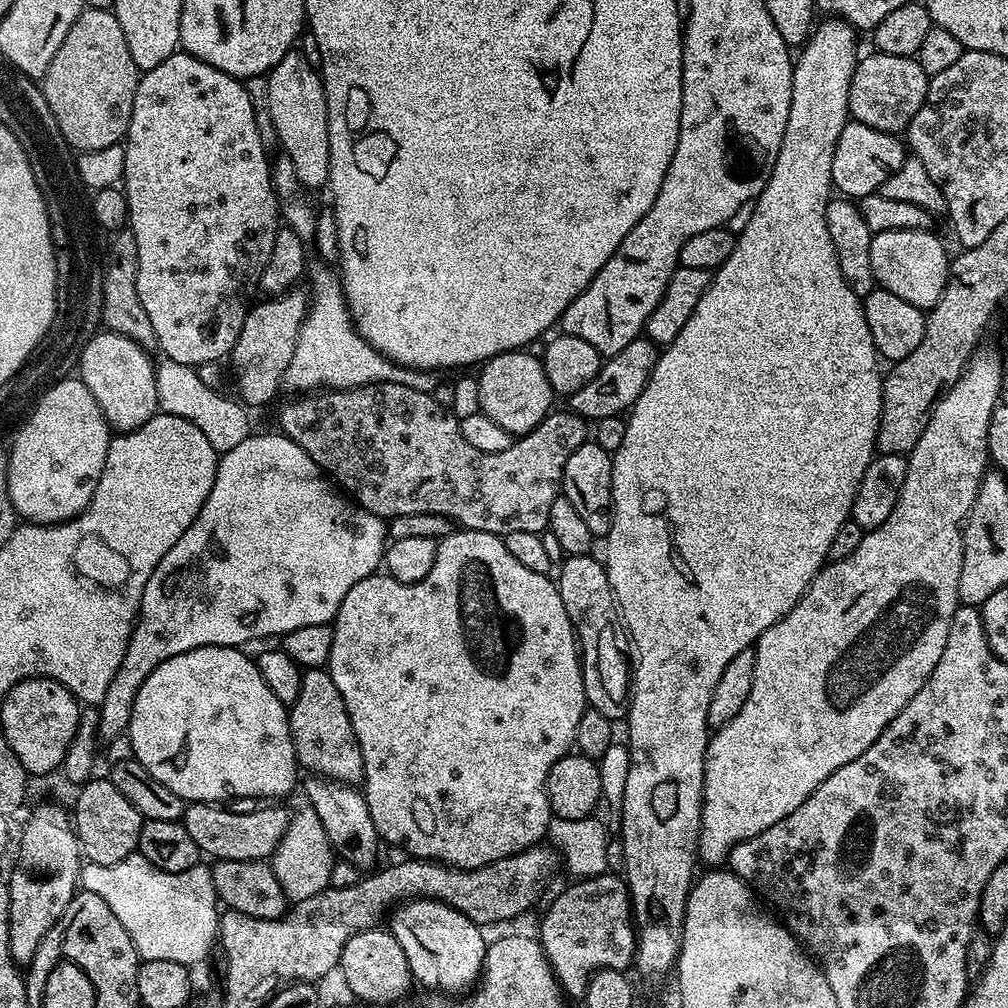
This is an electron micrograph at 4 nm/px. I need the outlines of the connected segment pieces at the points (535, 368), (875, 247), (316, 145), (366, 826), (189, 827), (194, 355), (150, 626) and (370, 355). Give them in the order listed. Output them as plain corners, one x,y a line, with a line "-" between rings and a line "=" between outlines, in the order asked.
528,350
503,352
485,360
479,369
480,381
476,384
479,411
494,418
494,422
514,438
527,436
554,408
554,393
544,373
544,361
539,355
531,356
530,353
=
886,230
873,235
870,242
870,266
874,266
877,285
890,294
898,294
910,306
931,310
948,281
950,252
932,230
=
299,50
286,53
267,73
268,109
270,122
283,155
294,162
294,174
305,189
321,188
328,183
330,174
330,134
328,133
328,107
321,73
=
312,774
307,778
309,780
304,784
304,792
308,795
306,804
318,814
335,855
341,861
352,864
357,870
368,867
371,869
371,864
375,862
380,848
382,849
382,841
374,826
374,818
370,818
363,791
359,787
328,780
324,776
=
192,802
185,807
182,823
186,834
194,838
194,846
200,848
205,857
216,860
263,860
267,861
279,846
280,839
287,832
290,812
284,808
256,808
253,812
227,812
227,807
212,802
=
177,50
170,58
166,58
166,62
162,62
162,66
154,66
154,70
141,75
134,94
130,126
123,146
126,166
122,191
128,199
128,228
137,239
138,297
151,325
154,326
158,348
164,351
163,355
167,359
183,364
199,366
223,361
236,344
244,319
248,316
248,295
251,294
252,287
255,289
259,285
260,275
270,258
270,250
274,250
274,238
282,224
282,212
278,207
276,191
272,189
270,156
258,134
258,122
254,118
254,106
250,102
247,87
235,76
194,58
188,52
=
276,430
264,432
261,436
259,434
248,436
246,442
234,446
234,450
223,453
217,459
214,486
210,486
210,494
206,498
206,502
202,502
202,510
198,510
198,518
194,518
194,522
190,522
186,534
182,534
182,538
178,538
178,542
174,542
174,546
170,546
170,550
166,550
162,562
158,562
158,566
154,566
154,570
142,590
140,615
124,651
122,666
118,668
114,682
110,682
106,698
98,705
100,712
99,735
109,742
119,737
127,729
134,706
134,698
138,694
142,682
146,682
148,675
162,662
166,662
178,654
186,654
190,650
206,646
240,648
248,646
244,644
250,643
251,640
264,640
267,636
279,638
290,630
298,630
302,626
332,624
336,619
338,606
341,604
342,598
349,593
350,588
360,582
362,578
373,575
381,567
387,545
385,519
361,508
347,495
333,487
329,477
322,474
322,470
316,465
314,458
310,458
310,454
306,454
306,450
302,450
302,446
298,446
298,442
294,442
=
309,259
306,264
306,280
312,283
308,312
298,330
298,346
294,346
294,355
290,358
290,366
286,366
283,387
289,388
292,394
316,394
321,390
361,388
367,384
401,384
410,386
419,392
435,393
438,383
436,372
423,372
420,368
404,368
401,364
394,363
388,356
383,356
370,342
366,342
366,338
360,336
360,332
352,323
352,316
348,312
348,301
344,299
344,289
340,287
339,275
333,269
331,272
324,265
327,263
323,259
315,259

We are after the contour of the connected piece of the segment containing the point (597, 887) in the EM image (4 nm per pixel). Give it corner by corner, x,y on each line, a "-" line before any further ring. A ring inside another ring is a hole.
605,874
577,879
565,892
560,892
552,900
552,905
544,912
540,920
538,939
544,957
552,965
552,972
565,997
583,997
584,988
594,972
600,968
609,968
624,972
631,969
636,954
636,929
632,918
632,900
628,896
628,885
619,875

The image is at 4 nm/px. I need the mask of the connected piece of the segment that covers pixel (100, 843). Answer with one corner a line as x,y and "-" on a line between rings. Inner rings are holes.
92,778
79,785
77,792
80,793
76,796
74,827
85,861
98,863
99,866
113,866
139,849
140,831
145,819
134,805
126,802
122,790
118,790
111,779

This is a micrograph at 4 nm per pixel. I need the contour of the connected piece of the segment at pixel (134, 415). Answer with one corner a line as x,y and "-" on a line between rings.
101,330
82,350
78,365
78,378
94,394
94,402
102,410
109,429
113,433
133,432
150,418
154,418
159,409
158,386
156,385
156,364
151,360
149,349
132,341
121,333

